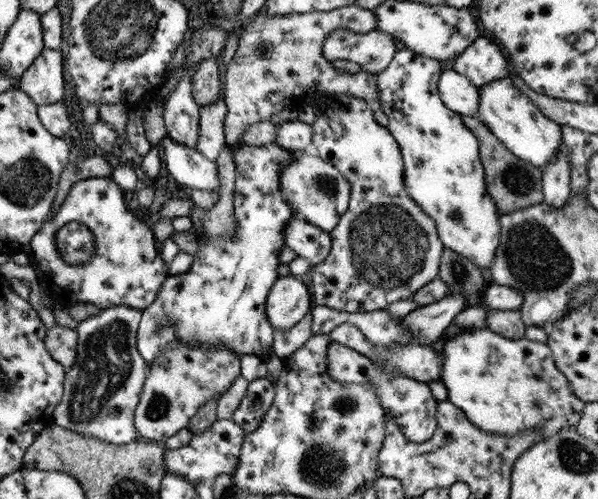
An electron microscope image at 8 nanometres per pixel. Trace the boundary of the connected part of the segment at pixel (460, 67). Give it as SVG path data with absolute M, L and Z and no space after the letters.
M480 36L455 59L453 70L481 88L490 82L513 77L507 58L496 42Z

